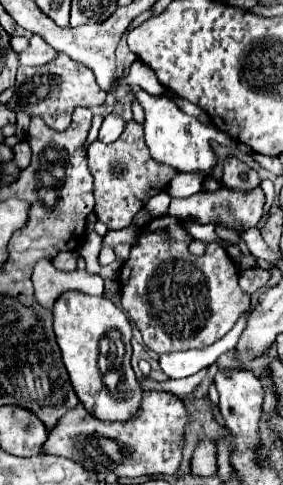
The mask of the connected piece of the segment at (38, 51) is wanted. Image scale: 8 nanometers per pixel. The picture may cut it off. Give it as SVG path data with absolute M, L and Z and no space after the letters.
M33 35L29 39L29 47L23 53L19 53L19 63L39 67L39 65L49 63L55 55L57 55L57 51L53 51L51 45L45 45L45 41L41 41L41 37Z

